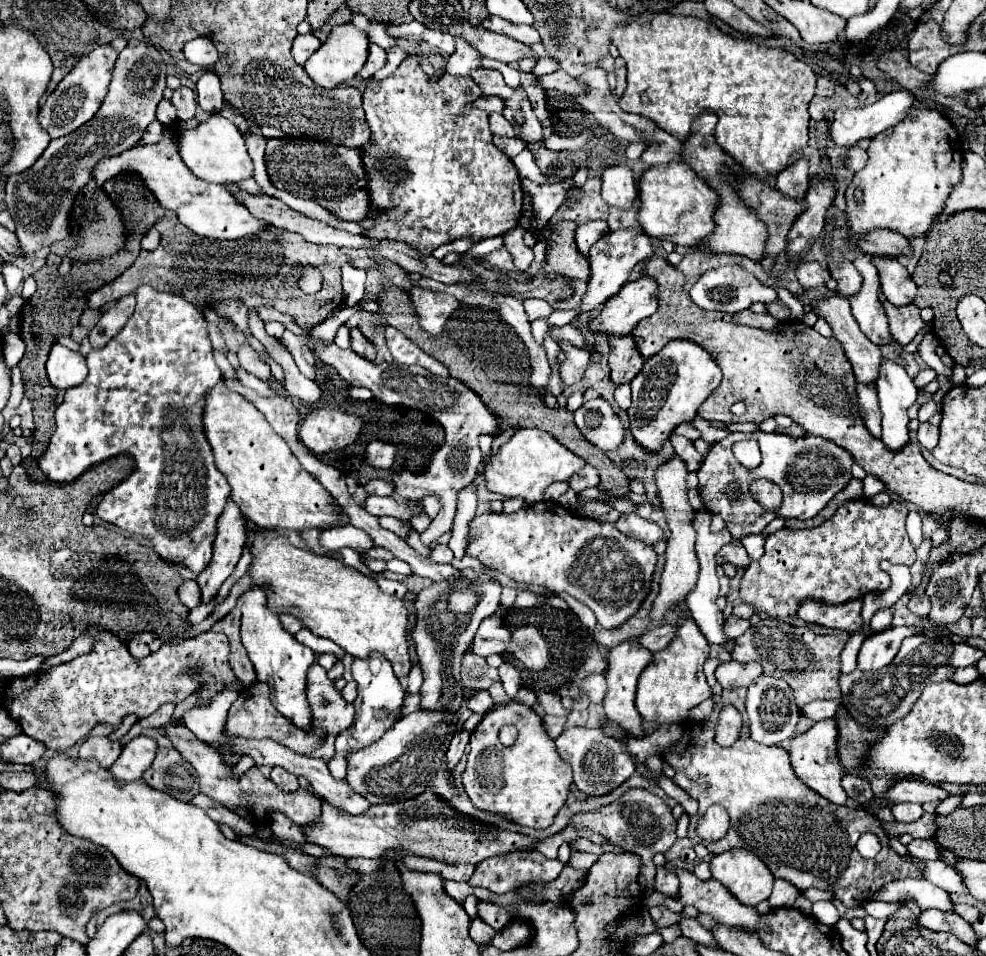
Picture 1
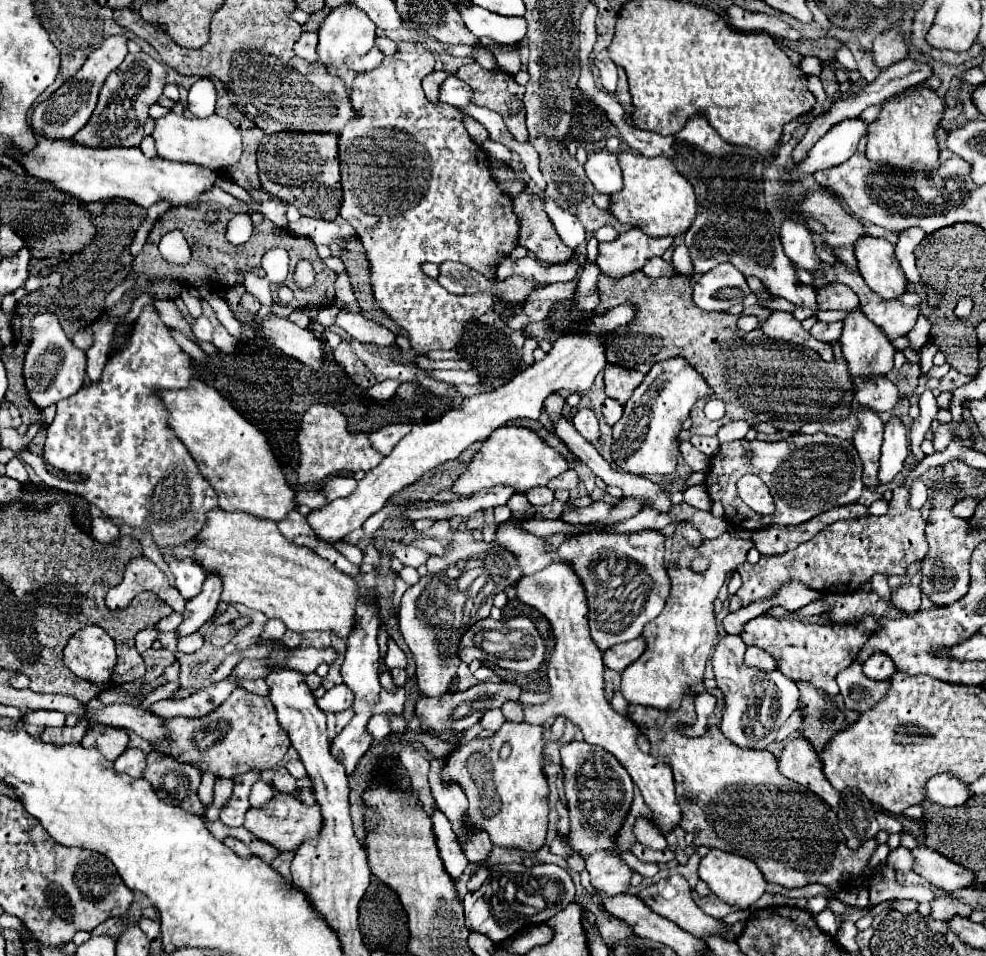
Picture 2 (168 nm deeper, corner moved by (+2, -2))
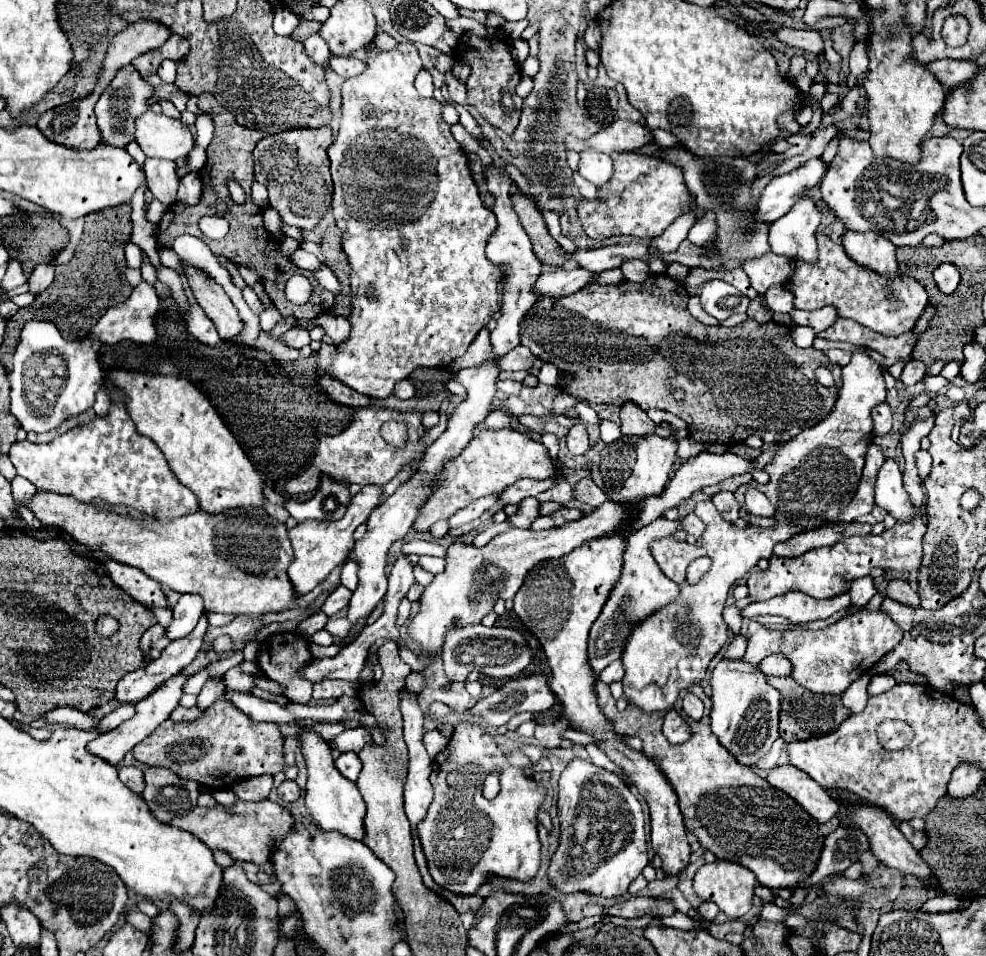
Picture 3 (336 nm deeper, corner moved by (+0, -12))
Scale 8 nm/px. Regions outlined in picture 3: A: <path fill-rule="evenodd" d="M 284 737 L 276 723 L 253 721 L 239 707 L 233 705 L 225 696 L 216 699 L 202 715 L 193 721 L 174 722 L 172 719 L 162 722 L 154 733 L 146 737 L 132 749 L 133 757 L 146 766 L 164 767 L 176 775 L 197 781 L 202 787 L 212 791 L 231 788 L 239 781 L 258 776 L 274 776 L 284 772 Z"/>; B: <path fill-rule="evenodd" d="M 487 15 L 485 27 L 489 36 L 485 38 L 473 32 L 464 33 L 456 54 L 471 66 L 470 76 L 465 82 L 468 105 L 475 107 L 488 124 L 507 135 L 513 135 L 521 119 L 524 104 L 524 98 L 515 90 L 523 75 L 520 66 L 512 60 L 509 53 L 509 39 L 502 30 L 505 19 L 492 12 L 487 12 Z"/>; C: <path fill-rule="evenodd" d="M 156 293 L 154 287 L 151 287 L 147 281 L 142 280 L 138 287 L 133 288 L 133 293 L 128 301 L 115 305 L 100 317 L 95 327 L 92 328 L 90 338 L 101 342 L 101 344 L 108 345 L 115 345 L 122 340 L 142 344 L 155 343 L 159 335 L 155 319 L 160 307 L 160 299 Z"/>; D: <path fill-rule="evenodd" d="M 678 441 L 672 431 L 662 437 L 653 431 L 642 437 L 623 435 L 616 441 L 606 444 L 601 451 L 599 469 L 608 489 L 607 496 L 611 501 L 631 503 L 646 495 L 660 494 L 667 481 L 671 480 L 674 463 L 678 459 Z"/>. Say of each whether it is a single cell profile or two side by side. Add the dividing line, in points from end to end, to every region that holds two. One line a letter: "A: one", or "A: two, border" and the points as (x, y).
A: one
B: one
C: one
D: one

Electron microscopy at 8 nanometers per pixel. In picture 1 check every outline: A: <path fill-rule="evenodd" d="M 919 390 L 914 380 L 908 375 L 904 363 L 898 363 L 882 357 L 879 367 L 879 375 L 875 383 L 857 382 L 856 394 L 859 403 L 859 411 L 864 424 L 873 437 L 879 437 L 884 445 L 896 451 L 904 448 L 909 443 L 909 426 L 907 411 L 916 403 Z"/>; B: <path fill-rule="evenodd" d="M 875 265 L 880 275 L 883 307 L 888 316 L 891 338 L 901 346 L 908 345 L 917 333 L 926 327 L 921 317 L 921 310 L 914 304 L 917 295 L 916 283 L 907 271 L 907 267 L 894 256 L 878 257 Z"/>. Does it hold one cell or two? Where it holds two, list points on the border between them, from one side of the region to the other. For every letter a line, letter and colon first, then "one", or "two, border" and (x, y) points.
A: two, border (875, 383), (881, 415), (881, 437)
B: two, border (883, 299), (886, 299), (895, 306), (913, 304)

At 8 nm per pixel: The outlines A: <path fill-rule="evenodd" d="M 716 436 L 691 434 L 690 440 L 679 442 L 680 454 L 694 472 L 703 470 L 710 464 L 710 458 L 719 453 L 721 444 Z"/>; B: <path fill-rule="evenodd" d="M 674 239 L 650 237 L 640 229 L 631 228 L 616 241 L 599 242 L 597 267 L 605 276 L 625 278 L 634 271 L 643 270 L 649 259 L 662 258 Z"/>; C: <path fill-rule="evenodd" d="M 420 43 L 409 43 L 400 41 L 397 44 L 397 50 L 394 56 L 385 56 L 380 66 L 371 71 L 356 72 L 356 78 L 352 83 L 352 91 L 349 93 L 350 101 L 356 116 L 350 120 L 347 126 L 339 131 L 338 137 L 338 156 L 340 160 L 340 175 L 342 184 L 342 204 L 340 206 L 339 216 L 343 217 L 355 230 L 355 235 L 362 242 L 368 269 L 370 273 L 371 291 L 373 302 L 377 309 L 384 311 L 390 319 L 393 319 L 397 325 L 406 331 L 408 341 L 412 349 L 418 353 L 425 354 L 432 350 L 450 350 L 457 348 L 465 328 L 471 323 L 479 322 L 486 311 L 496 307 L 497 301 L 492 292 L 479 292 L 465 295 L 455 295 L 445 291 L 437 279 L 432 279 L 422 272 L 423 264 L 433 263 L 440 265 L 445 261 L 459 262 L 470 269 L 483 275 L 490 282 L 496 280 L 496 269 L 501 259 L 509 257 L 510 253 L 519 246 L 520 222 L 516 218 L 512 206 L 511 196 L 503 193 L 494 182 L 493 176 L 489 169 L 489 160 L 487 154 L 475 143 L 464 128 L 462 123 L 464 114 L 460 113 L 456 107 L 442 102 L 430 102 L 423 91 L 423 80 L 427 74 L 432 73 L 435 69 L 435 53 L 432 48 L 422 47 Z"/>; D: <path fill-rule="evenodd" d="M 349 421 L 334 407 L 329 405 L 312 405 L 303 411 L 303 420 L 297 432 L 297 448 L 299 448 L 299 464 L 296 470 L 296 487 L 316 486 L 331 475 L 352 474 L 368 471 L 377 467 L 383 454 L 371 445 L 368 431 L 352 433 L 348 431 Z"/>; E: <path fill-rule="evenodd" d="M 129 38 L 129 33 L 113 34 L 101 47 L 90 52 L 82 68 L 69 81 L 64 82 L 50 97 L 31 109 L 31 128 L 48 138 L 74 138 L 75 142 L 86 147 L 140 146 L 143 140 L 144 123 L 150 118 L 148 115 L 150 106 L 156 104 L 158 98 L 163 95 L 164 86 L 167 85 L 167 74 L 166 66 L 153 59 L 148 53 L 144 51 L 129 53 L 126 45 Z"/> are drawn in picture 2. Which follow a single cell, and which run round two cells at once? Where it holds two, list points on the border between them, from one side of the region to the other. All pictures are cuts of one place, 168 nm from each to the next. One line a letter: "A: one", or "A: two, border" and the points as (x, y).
A: two, border (689, 442), (699, 450), (709, 458)
B: one
C: one
D: one
E: two, border (128, 52), (121, 63), (105, 77), (98, 91), (96, 104), (89, 119), (72, 137)

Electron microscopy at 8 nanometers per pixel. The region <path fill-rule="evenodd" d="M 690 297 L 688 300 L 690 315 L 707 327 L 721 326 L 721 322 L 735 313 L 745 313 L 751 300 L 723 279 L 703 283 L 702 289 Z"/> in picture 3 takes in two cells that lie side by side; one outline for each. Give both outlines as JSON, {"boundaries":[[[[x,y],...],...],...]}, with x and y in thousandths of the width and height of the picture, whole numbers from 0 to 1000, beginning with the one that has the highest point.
{"boundaries":[[[[733,292],[713,296],[708,306],[714,325],[730,337],[739,334],[745,327],[756,327],[762,314]]],[[[709,306],[704,310],[700,310],[701,312],[698,314],[698,325],[700,325],[700,329],[708,334],[713,340],[717,342],[728,342],[731,341],[731,337],[726,333],[722,332],[722,329],[718,329],[712,321]]]]}

